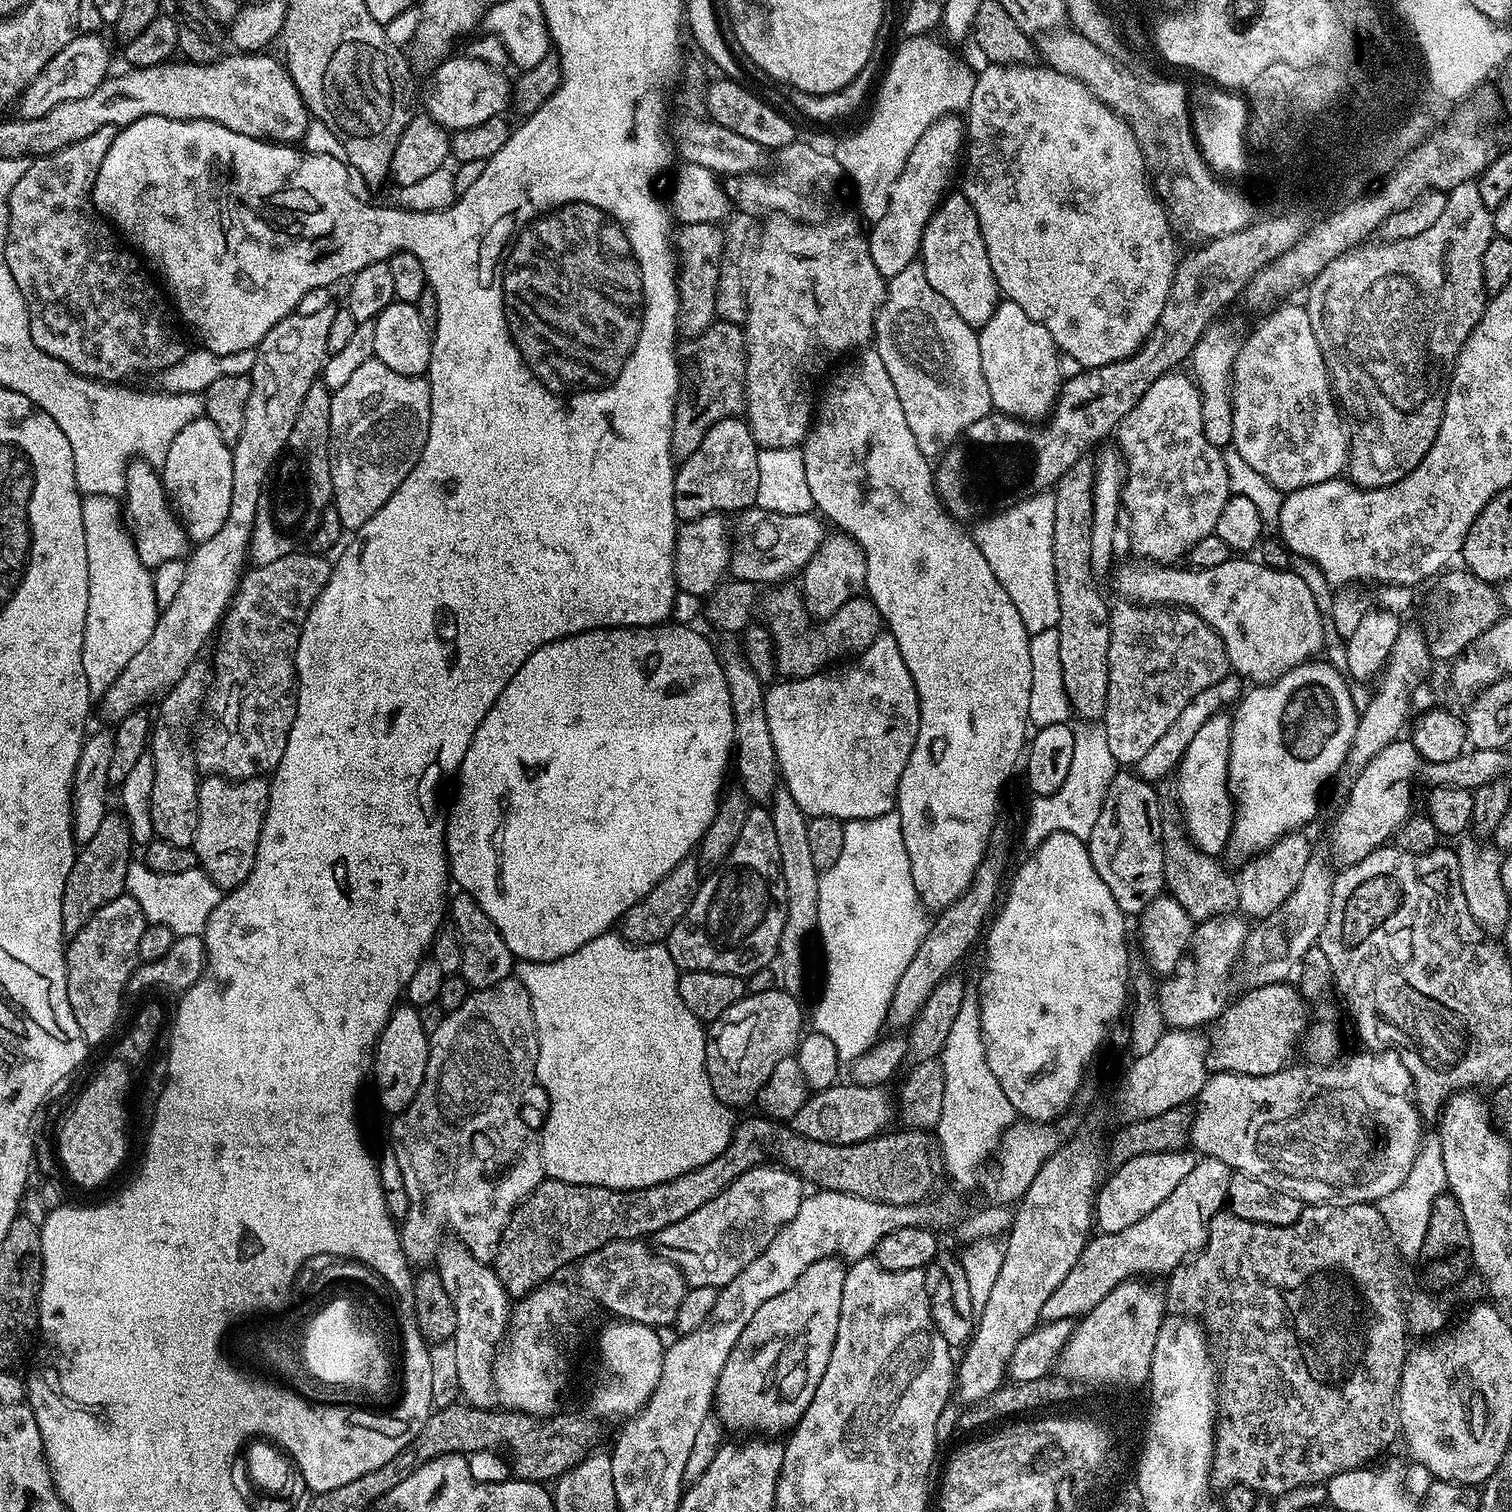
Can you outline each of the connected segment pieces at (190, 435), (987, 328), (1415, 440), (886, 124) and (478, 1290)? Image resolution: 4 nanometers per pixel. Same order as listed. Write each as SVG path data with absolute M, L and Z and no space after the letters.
M196 417L190 421L170 442L170 450L166 450L166 458L162 465L164 491L180 518L180 524L188 535L189 541L201 544L206 538L214 538L218 530L222 530L222 522L226 522L226 514L230 514L230 494L234 490L234 462L232 449L222 438L217 426L208 417Z
M1001 299L978 335L982 378L986 378L993 409L1025 422L1043 421L1055 406L1062 383L1062 356L1054 338L1050 338L1050 330L1046 330L1042 322L1034 322L1034 318L1030 318L1022 306Z
M1468 180L1448 192L1446 210L1442 210L1442 218L1438 218L1438 222L1434 222L1434 226L1422 230L1422 234L1414 234L1410 238L1401 240L1385 239L1384 244L1364 242L1360 247L1352 248L1348 252L1343 252L1338 258L1334 258L1334 262L1326 265L1312 279L1311 284L1307 285L1306 307L1310 314L1310 327L1314 330L1314 338L1318 338L1322 358L1328 367L1328 375L1332 378L1332 390L1336 394L1341 409L1349 417L1352 415L1354 419L1360 420L1356 424L1356 432L1354 428L1350 436L1350 455L1346 469L1352 483L1357 484L1360 488L1385 488L1406 478L1406 474L1410 474L1410 470L1414 470L1418 466L1418 462L1422 462L1422 458L1426 458L1426 454L1438 434L1440 423L1444 417L1448 382L1452 378L1453 368L1456 367L1456 359L1462 346L1467 342L1468 336L1474 330L1474 326L1484 313L1486 293L1482 278L1482 254L1486 254L1486 246L1490 246L1494 235L1492 214L1493 209L1488 208L1486 202L1482 202L1479 183L1476 180Z
M926 35L901 39L902 42L897 46L896 53L894 48L883 69L882 79L878 84L880 89L876 88L874 92L876 105L873 106L868 121L857 132L850 133L845 140L838 141L836 148L834 147L834 155L842 166L844 176L856 183L856 192L860 195L859 215L865 221L868 219L868 222L875 222L884 217L890 202L892 183L898 178L898 174L902 174L906 166L906 158L910 158L910 150L918 146L918 140L922 138L922 134L926 134L928 127L935 120L941 120L946 115L963 113L970 102L970 94L974 94L977 73L972 72L959 59L956 58L956 61L938 41L932 39L936 38Z
M445 1241L436 1252L434 1266L456 1315L456 1334L450 1341L450 1347L451 1359L458 1366L460 1396L463 1403L473 1408L491 1409L497 1403L496 1379L492 1376L492 1369L510 1327L512 1300L491 1265L474 1258L460 1241L449 1241Z

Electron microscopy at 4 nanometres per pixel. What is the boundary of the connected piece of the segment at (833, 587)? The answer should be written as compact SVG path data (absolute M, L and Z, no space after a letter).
M847 534L829 535L821 548L816 551L802 573L804 606L809 617L823 622L846 602L857 599L865 591L866 562L860 545Z

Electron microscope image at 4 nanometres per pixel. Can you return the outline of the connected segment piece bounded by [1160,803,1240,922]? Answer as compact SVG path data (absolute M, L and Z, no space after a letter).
M1165 803L1160 810L1162 846L1164 847L1164 887L1186 911L1193 921L1208 920L1211 916L1226 916L1240 907L1237 877L1227 872L1217 857L1206 854L1188 839L1180 809L1175 803Z

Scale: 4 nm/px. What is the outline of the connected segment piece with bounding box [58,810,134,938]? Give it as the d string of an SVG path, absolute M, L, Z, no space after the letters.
M112 810L105 815L98 834L90 838L77 851L70 874L62 886L58 899L62 902L62 930L65 937L71 938L82 930L84 922L93 916L106 902L125 895L127 866L134 850L134 843L128 823L119 811Z

